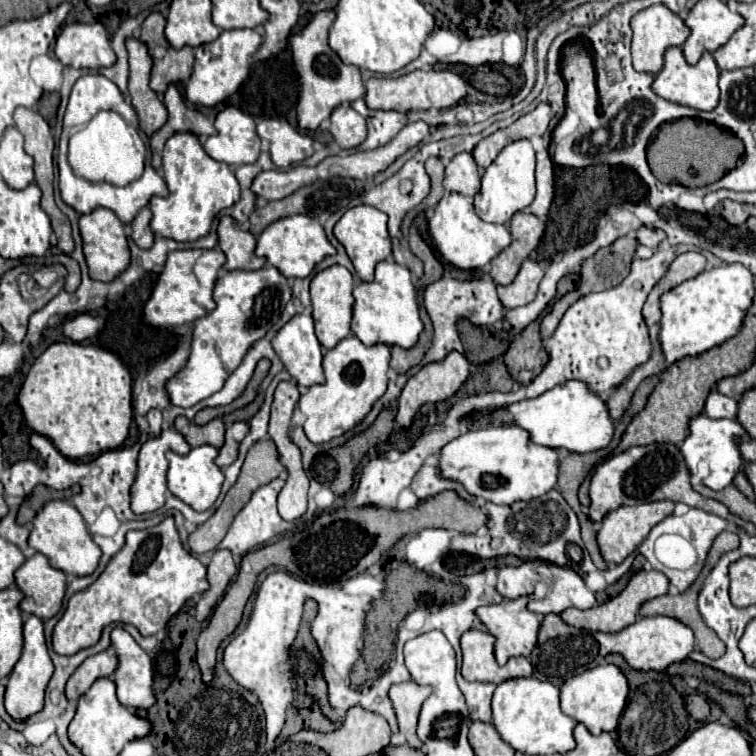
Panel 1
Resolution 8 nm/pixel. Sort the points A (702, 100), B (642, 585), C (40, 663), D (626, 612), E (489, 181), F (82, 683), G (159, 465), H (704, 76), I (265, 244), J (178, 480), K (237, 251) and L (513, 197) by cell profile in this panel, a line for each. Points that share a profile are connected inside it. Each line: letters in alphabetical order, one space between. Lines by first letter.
A H
B D
C
E L
F
G
I
J
K

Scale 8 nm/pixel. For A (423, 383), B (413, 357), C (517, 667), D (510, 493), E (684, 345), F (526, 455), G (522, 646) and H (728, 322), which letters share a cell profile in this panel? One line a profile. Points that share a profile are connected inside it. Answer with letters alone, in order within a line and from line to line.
A
B
C
D F
E H
G

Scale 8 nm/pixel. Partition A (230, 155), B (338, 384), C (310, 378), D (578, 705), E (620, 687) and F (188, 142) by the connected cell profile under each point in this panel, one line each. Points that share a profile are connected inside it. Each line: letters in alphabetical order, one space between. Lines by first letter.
A
B
C
D E
F

